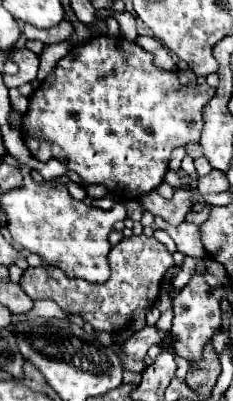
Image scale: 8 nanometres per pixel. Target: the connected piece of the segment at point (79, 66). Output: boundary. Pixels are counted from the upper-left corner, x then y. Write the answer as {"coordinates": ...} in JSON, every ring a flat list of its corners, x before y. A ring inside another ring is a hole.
{"coordinates":[[90,37,84,45,74,47,30,99,22,135,32,157,42,163,58,159,76,171,86,185,104,185,120,199,138,199,154,191,164,181,172,149,200,139,202,107,214,97,214,89,208,85,204,89,200,85,182,87,174,73,158,69,152,59,152,53,122,37]]}

